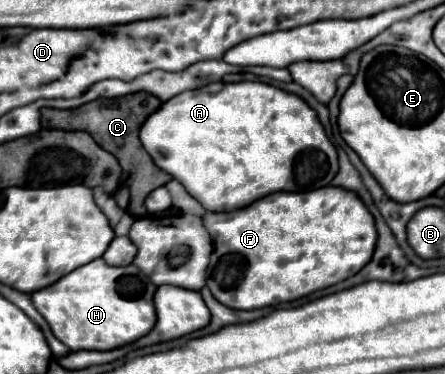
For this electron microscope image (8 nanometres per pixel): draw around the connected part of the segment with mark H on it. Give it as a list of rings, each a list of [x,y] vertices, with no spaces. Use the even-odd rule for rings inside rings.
[[[95,259],[31,297],[59,341],[69,345],[73,351],[105,351],[129,345],[153,329],[157,323],[157,313],[153,309],[155,291],[157,285],[153,285],[135,265],[111,267],[103,259]]]

